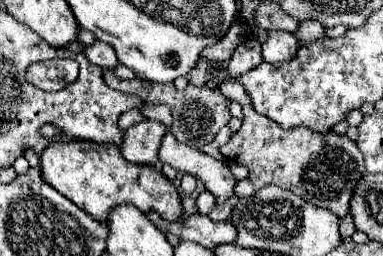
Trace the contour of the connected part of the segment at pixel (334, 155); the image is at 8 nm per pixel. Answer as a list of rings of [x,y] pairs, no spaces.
[[[239,81],[226,82],[219,86],[224,94],[230,88],[233,89],[233,101],[239,101],[243,105],[243,125],[227,145],[219,147],[219,153],[225,155],[227,161],[245,165],[249,169],[249,177],[235,185],[237,197],[247,197],[255,193],[257,187],[279,185],[299,195],[307,203],[325,207],[339,219],[343,219],[349,213],[349,199],[355,183],[365,173],[363,153],[359,153],[355,141],[351,141],[347,135],[337,135],[335,131],[315,133],[307,127],[281,129],[271,119],[257,115],[257,111],[249,105],[243,89],[235,89],[244,88]]]

